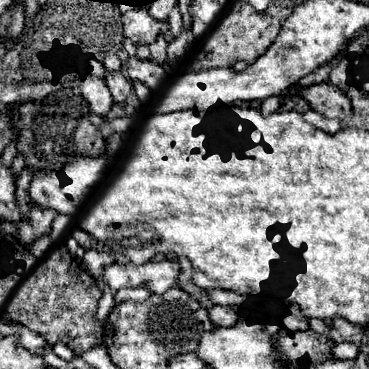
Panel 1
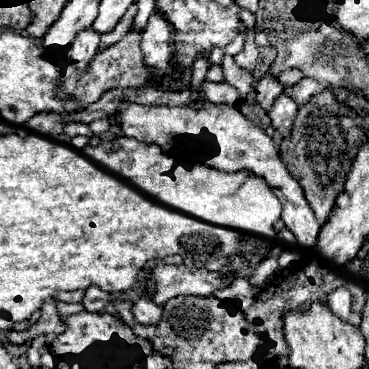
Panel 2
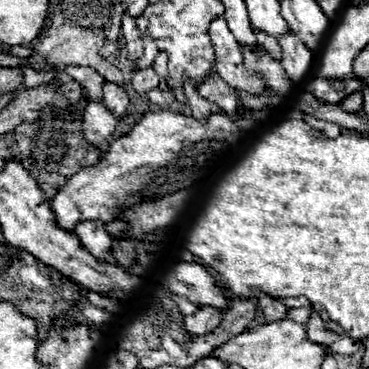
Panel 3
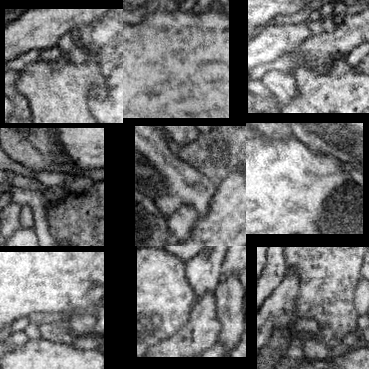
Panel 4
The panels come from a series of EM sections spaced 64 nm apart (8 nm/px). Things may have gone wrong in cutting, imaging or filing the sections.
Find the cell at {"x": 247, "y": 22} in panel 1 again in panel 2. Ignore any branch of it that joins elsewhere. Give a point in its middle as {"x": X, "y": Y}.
{"x": 121, "y": 66}

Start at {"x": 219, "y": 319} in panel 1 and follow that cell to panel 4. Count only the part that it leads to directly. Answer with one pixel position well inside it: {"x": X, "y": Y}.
{"x": 283, "y": 85}

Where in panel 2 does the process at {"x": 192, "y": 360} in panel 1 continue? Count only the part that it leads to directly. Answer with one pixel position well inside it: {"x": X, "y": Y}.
{"x": 155, "y": 364}

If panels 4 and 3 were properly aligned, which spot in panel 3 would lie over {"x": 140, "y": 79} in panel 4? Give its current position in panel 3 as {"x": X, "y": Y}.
{"x": 319, "y": 198}

